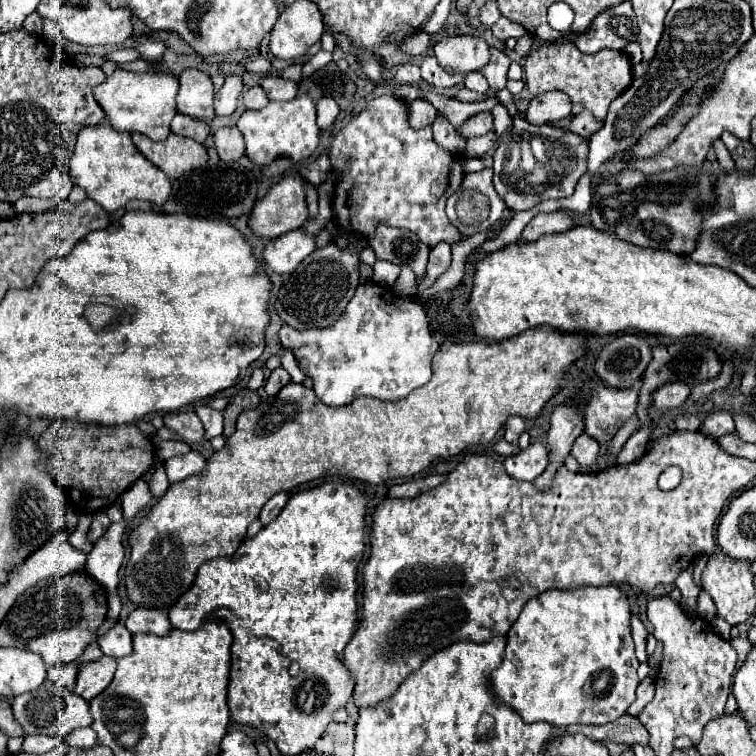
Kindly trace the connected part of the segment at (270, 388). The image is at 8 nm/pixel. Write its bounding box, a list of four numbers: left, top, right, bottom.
[265,369,291,395]

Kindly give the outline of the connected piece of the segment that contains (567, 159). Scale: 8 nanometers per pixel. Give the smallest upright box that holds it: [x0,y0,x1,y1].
[493,117,587,211]

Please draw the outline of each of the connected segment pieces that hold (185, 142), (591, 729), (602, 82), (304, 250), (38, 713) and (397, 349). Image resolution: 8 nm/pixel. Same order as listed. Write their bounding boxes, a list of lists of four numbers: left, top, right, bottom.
[[131,133,207,179],[567,715,649,743],[525,41,631,119],[263,229,317,273],[13,679,91,735],[279,283,439,407]]

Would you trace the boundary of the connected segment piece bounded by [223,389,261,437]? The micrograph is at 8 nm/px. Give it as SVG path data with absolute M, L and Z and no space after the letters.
M241 389L231 401L229 405L225 407L223 411L223 417L225 417L225 431L223 435L225 437L231 437L235 433L235 421L239 417L239 413L243 413L245 409L255 409L259 405L261 397L257 391L251 391L251 389Z

